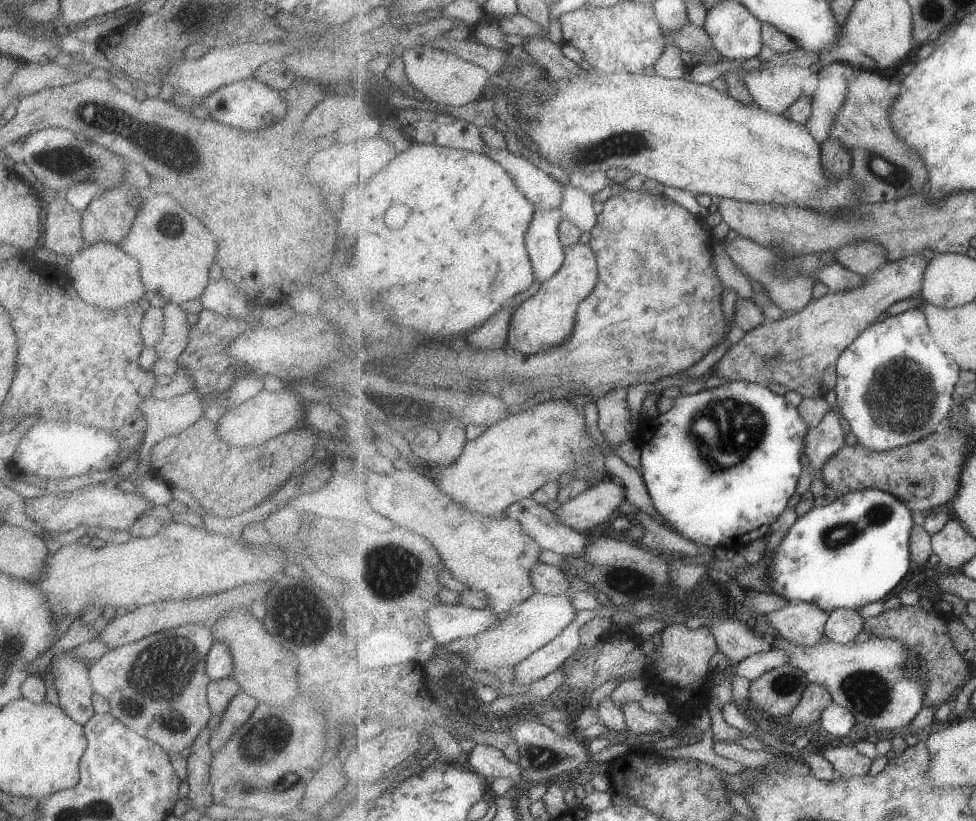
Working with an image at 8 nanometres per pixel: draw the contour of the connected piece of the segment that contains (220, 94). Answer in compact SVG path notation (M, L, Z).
M252 76L249 79L217 88L198 103L204 104L211 116L210 119L229 127L236 126L240 130L258 130L258 128L266 128L270 122L278 122L284 116L286 102L282 100L281 94Z

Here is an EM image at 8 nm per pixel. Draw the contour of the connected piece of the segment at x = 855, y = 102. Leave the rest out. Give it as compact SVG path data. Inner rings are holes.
M860 69L859 75L850 81L846 104L831 128L831 138L844 143L853 154L855 161L851 176L858 183L868 186L861 194L864 203L888 202L924 192L930 174L925 158L903 141L891 125L889 110L900 97L900 92L880 73L880 69ZM892 172L910 172L914 174L914 180L894 184L888 178L880 178Z

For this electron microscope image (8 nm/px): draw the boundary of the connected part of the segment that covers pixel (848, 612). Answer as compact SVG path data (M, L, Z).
M846 607L836 609L827 622L827 636L841 643L856 640L866 628L867 618L860 612Z

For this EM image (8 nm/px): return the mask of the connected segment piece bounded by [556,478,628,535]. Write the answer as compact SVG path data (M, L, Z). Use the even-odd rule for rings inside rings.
M608 478L594 484L556 512L567 525L590 535L592 528L612 521L619 514L618 508L626 500L626 488L621 481Z

